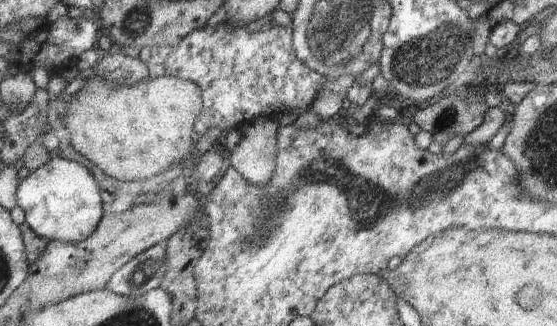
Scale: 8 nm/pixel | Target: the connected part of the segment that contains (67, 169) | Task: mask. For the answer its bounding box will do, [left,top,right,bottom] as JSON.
[17,154,105,243]

